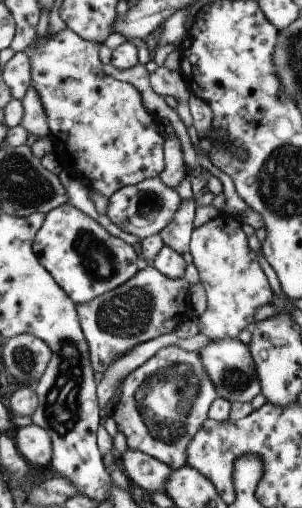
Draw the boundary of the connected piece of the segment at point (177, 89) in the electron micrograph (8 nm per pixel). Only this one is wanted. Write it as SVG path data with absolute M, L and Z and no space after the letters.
M160 65L154 72L150 73L148 80L150 80L152 90L158 95L163 97L173 96L178 100L178 108L175 108L175 111L180 116L180 120L184 122L184 126L190 128L193 122L190 108L188 107L191 92L184 84L180 72L169 70L164 65Z

